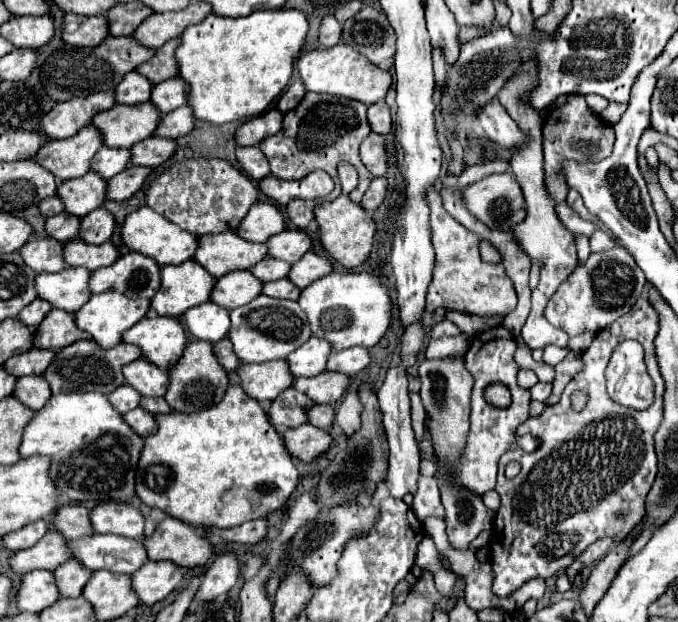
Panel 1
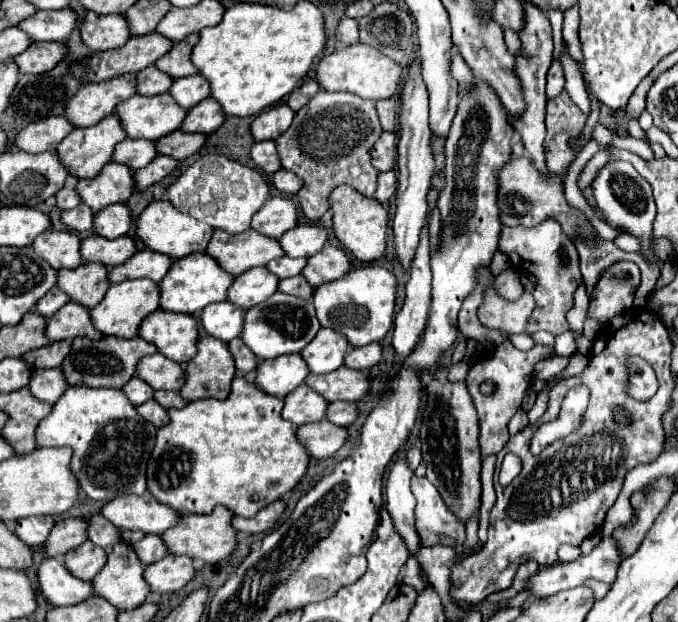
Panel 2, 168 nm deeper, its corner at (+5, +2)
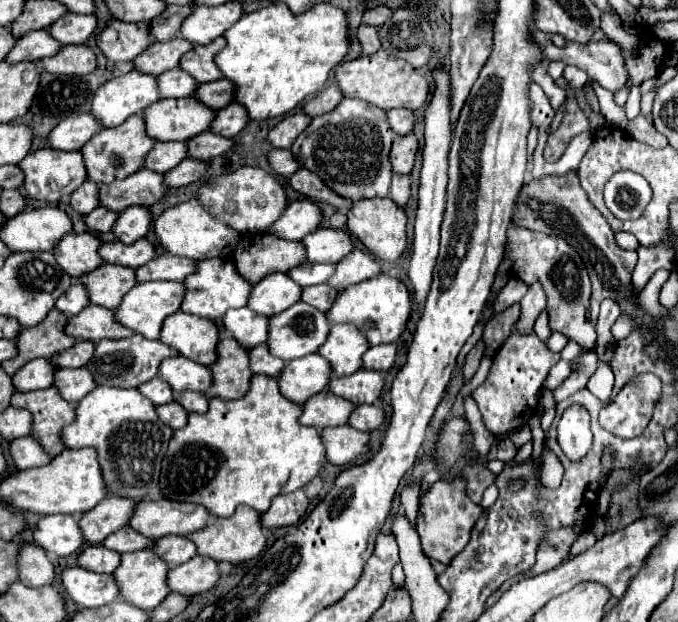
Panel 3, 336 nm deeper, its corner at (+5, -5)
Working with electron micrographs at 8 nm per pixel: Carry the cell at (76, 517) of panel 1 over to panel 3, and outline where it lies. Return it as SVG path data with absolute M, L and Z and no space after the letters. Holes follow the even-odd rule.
M124 526L116 532L112 532L112 536L108 536L102 546L114 550L114 552L134 552L134 550L144 550L144 548L152 548L154 540L148 540L146 536L140 536L138 532L132 532L132 528Z

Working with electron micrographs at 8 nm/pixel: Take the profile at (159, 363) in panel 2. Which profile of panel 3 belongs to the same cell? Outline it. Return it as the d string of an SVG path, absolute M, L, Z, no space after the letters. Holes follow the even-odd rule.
M184 356L162 360L162 364L158 368L158 376L164 382L168 382L174 392L182 392L182 390L204 392L210 384L208 368L202 364L196 364L194 360L188 360Z

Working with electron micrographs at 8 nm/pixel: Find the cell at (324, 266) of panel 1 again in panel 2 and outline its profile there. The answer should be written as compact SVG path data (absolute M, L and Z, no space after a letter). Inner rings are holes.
M326 245L316 257L308 259L308 265L304 267L302 275L308 279L310 285L316 287L344 277L348 269L352 269L352 257L340 247Z

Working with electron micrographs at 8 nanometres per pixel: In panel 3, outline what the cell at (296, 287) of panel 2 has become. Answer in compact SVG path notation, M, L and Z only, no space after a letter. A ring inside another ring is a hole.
M318 284L318 286L306 286L302 290L302 302L318 308L320 312L326 312L332 306L332 300L336 298L338 290L328 288L328 284Z

